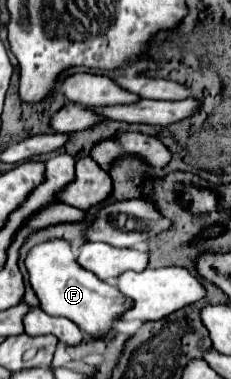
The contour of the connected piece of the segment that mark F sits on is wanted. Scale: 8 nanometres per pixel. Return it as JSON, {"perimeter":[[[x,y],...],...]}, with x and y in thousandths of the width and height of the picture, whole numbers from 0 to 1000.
{"perimeter":[[[212,631],[152,646],[108,683],[108,704],[177,815],[229,836],[307,842],[403,889],[446,889],[481,868],[481,852],[506,847],[506,836],[567,805],[567,794],[524,778],[506,757],[446,747],[394,715],[325,694],[325,662],[273,631]]]}

